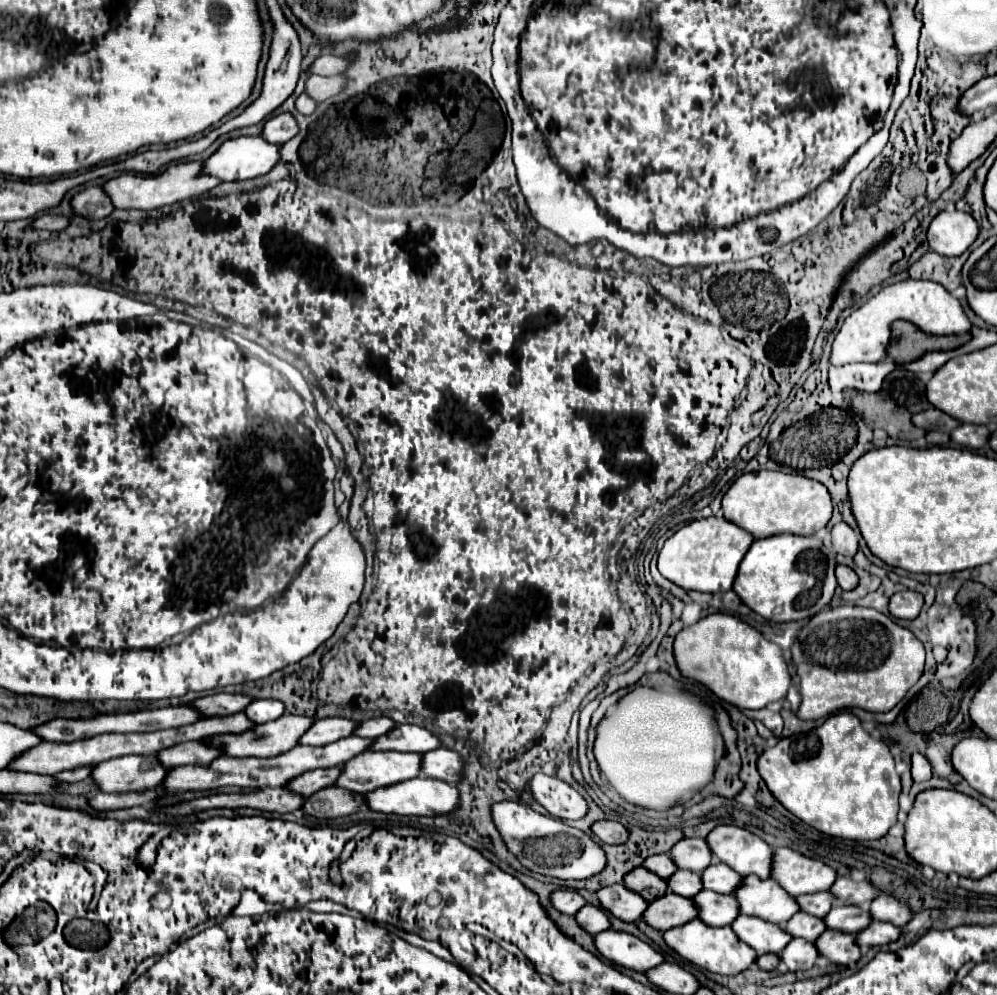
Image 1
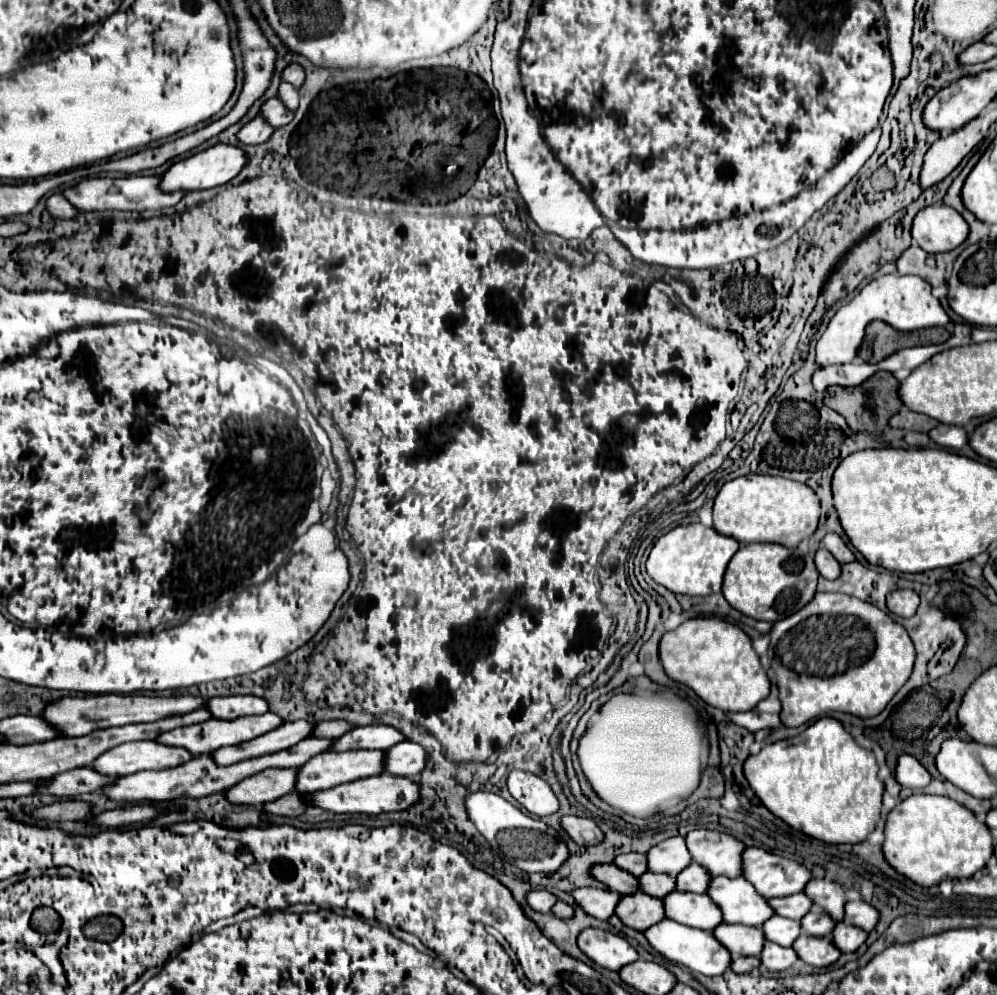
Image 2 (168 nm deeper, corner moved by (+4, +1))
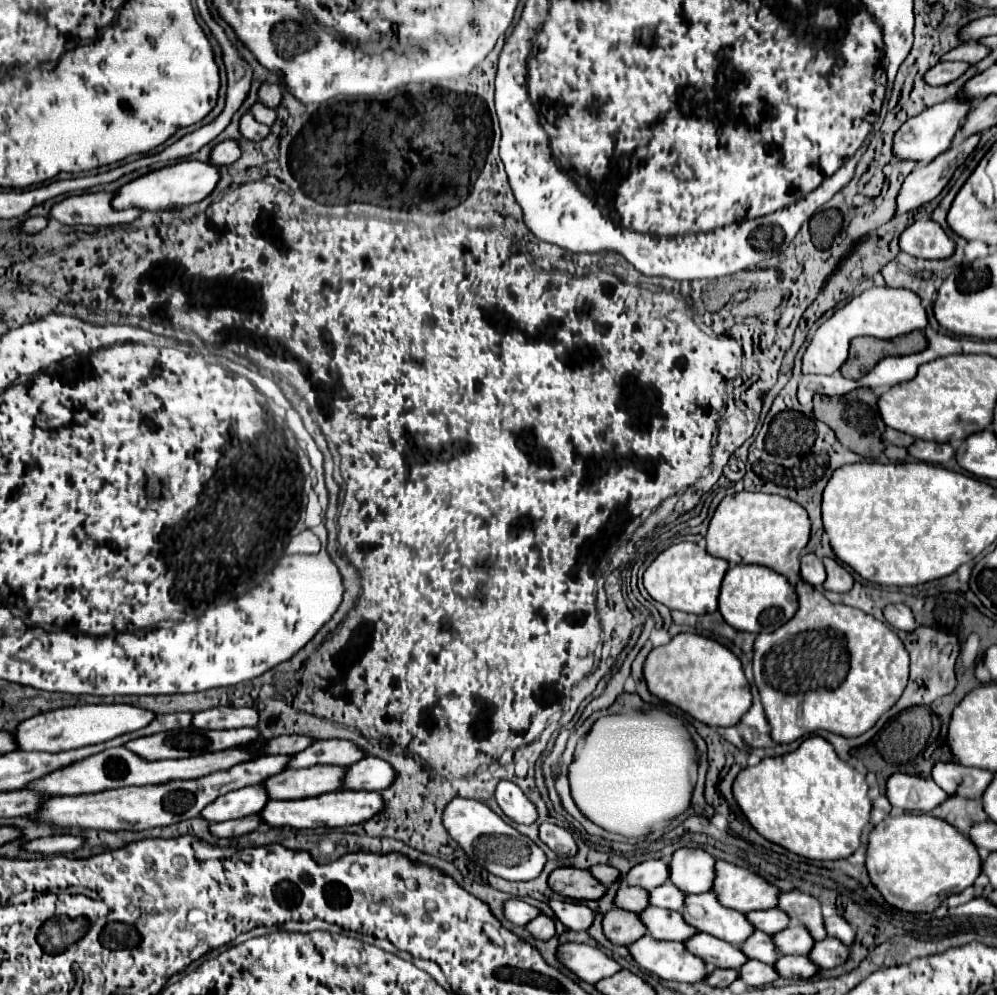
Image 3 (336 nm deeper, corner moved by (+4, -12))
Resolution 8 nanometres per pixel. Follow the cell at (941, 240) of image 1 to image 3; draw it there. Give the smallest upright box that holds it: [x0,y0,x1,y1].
[899,220,955,260]

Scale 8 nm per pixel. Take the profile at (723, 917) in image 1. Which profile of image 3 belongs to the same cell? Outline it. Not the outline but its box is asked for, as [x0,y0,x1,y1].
[641,906,699,942]

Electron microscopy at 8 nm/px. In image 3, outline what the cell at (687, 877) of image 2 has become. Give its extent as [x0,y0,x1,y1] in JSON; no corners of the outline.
[649,882,687,910]

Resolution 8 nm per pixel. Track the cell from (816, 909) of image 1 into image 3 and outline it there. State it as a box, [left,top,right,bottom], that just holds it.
[747,908,791,934]

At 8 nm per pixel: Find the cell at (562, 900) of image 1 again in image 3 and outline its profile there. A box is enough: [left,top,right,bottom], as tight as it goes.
[505,898,541,926]

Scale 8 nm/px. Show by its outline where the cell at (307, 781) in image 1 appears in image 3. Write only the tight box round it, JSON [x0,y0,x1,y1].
[203,786,269,822]

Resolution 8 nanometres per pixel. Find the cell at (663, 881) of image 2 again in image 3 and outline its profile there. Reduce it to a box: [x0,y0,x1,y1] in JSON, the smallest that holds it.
[615,884,649,914]

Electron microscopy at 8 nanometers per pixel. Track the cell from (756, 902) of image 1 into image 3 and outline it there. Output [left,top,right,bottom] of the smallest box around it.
[683,892,755,946]

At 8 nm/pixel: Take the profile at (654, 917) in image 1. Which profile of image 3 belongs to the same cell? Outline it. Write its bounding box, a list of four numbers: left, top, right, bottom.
[603,908,647,946]

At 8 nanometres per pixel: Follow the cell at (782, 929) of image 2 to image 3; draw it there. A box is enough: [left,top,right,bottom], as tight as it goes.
[741,930,779,964]

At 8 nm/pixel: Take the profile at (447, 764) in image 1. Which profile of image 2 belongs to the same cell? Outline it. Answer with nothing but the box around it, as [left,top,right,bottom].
[383,741,427,781]

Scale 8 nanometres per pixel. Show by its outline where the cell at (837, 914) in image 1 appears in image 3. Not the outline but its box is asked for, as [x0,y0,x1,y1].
[773,924,815,956]

